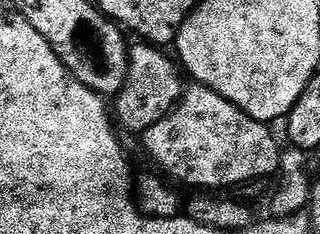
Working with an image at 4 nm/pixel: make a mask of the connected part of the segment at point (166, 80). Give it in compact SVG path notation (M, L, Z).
M148 43L129 45L129 74L125 80L125 86L115 98L116 124L120 128L122 125L129 133L143 135L151 127L155 127L155 123L159 123L177 108L181 95L187 88L186 82L181 82L183 73L178 62L172 56L164 57L161 53L164 52L158 46Z

